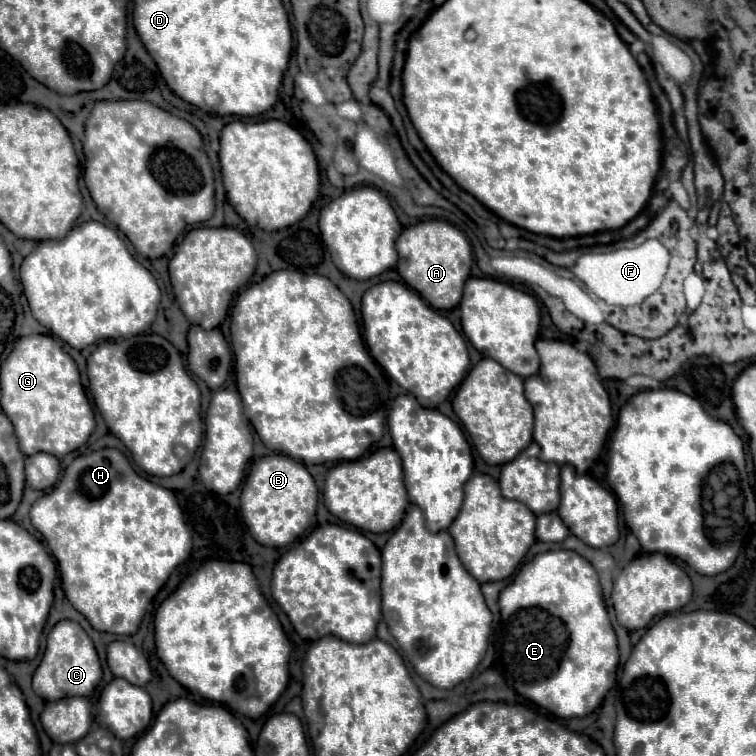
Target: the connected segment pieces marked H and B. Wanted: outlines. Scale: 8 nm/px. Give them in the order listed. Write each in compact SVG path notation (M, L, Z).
M103 448L75 458L59 484L33 504L31 522L45 536L59 562L67 600L99 632L119 636L135 634L155 594L191 554L191 532L175 494L139 476L127 456L115 448Z
M273 454L259 458L247 474L245 490L241 496L243 518L259 544L281 548L293 544L311 526L311 520L317 512L317 500L319 490L303 462L283 454Z

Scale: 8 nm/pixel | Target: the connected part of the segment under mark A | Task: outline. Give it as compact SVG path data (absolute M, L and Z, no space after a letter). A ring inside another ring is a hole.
M423 220L401 232L397 238L397 272L435 310L451 310L463 296L465 280L471 274L471 246L467 238L445 220Z

